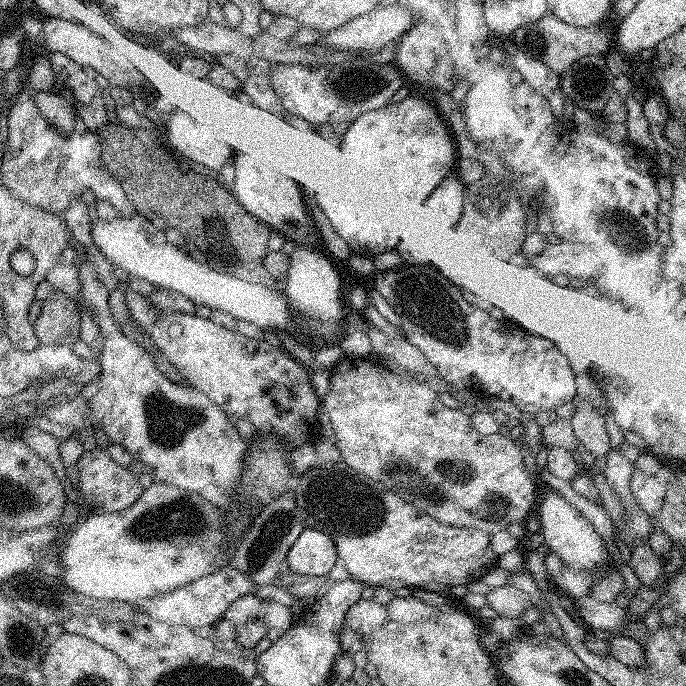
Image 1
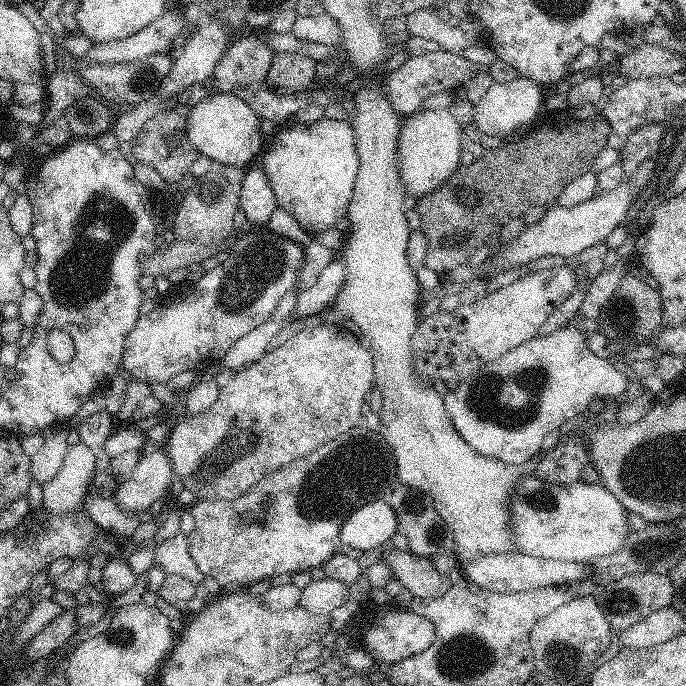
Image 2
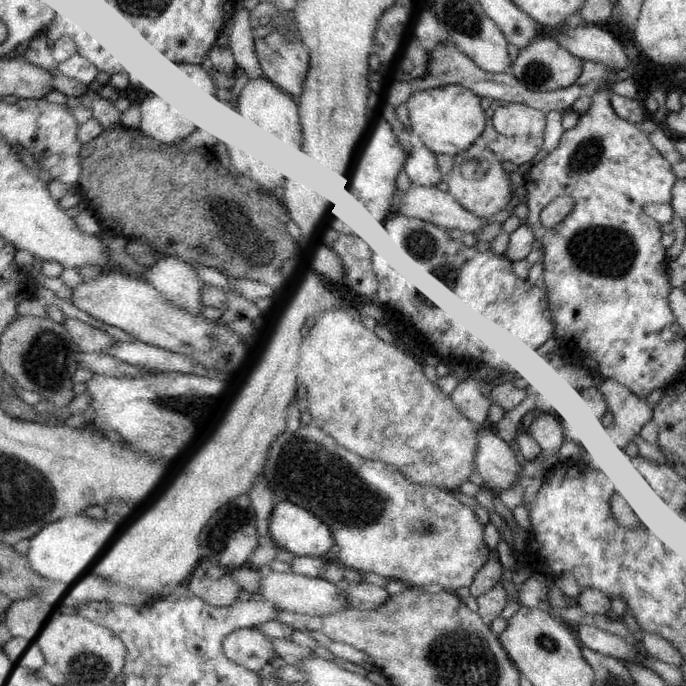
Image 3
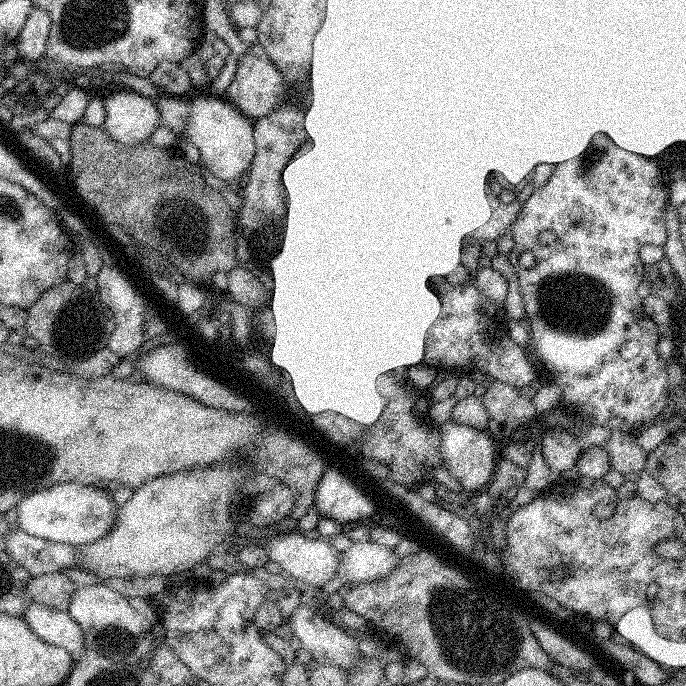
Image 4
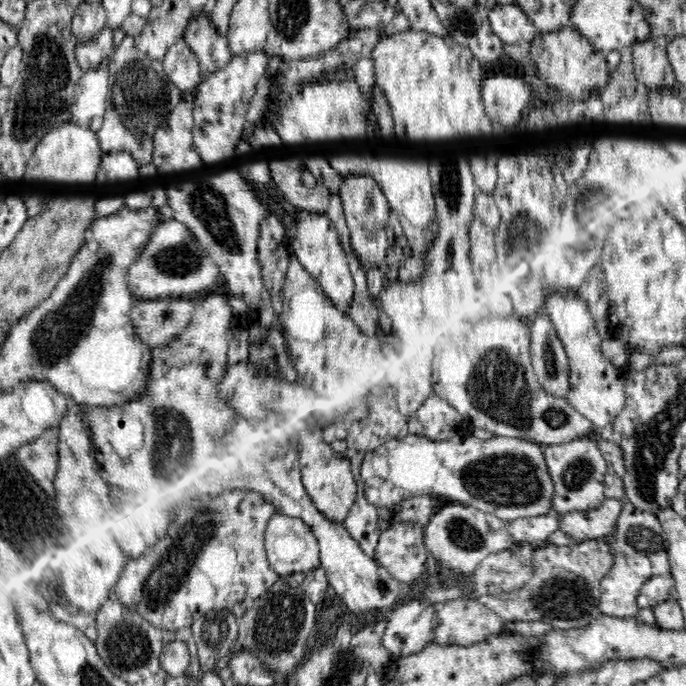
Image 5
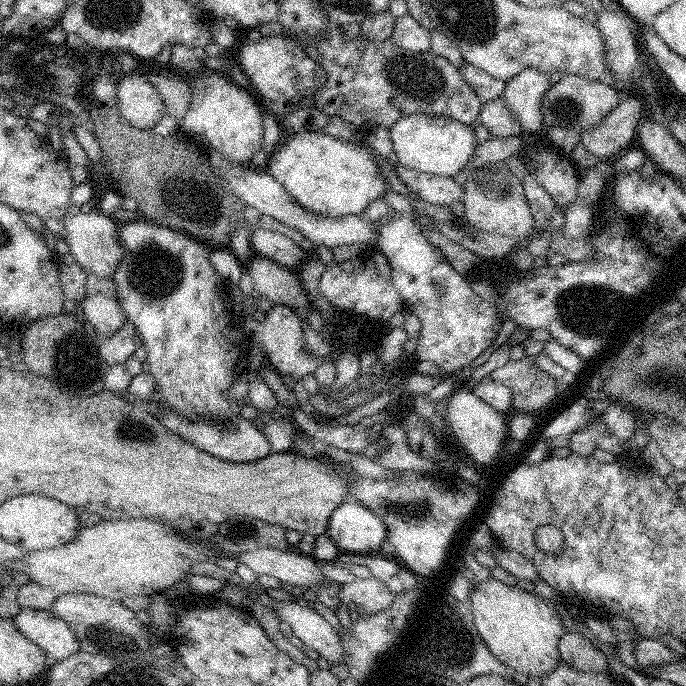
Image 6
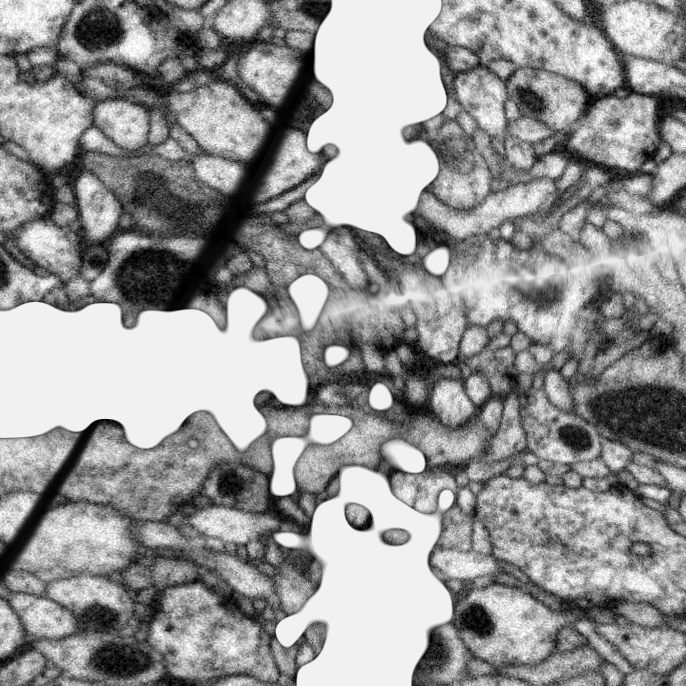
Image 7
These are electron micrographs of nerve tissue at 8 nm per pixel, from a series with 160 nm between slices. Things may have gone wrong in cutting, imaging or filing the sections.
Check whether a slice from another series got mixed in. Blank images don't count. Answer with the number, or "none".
5

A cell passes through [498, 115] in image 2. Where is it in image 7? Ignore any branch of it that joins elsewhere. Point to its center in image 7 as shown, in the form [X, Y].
[125, 122]

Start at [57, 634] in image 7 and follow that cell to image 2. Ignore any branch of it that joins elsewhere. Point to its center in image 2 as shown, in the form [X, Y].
[669, 624]

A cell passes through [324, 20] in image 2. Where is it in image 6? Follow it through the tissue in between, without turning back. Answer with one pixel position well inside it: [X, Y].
[408, 34]

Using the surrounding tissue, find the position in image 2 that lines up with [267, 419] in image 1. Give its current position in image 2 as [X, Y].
[416, 398]

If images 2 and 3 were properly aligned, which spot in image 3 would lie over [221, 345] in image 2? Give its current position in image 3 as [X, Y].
[450, 345]

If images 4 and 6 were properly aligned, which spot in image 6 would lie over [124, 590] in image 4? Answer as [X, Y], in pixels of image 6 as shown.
[123, 598]

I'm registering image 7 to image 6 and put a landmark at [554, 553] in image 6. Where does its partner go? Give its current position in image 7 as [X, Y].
[554, 562]

